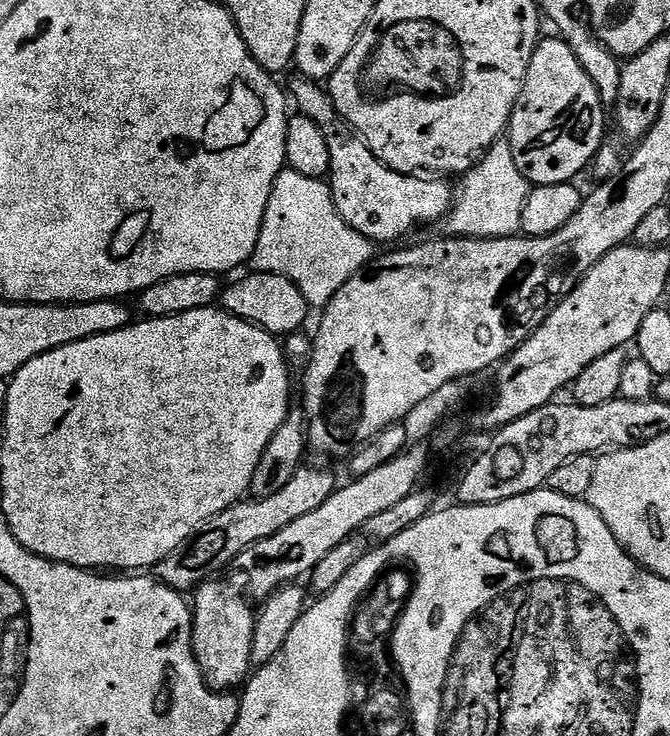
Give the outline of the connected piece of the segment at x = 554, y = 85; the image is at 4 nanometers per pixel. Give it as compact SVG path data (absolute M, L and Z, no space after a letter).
M562 38L556 40L541 39L536 52L530 58L528 73L520 91L516 108L512 112L512 120L508 124L506 139L510 150L514 150L514 163L527 178L529 185L550 186L575 181L576 175L583 168L587 169L596 158L600 145L605 143L604 112L606 105L600 101L594 82L582 70L582 62L574 58L574 50Z

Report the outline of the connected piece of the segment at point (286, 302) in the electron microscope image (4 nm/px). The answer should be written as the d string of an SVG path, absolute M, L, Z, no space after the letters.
M249 271L249 276L241 278L237 284L223 289L222 308L232 316L242 318L251 324L257 324L277 338L287 338L299 333L300 328L308 320L310 309L306 298L302 298L302 290L290 282L290 278L282 278L278 274Z

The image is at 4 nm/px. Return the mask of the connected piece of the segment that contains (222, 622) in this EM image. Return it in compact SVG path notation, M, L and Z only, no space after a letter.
M213 578L195 589L192 649L209 688L213 692L228 694L239 689L253 671L252 643L257 613L251 608L253 605L245 593L244 597L234 585L223 584L222 581L223 579Z

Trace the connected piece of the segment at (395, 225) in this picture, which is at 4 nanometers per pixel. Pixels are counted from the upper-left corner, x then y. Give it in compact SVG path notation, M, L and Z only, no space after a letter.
M296 78L290 88L297 113L322 130L326 146L330 146L330 170L327 179L332 185L332 197L338 214L358 234L377 245L388 244L391 240L400 240L407 232L420 228L423 224L443 221L454 203L454 188L444 178L429 178L424 174L405 174L395 172L393 168L380 161L368 149L359 136L353 134L341 116L336 113L334 102L327 87L315 80Z

